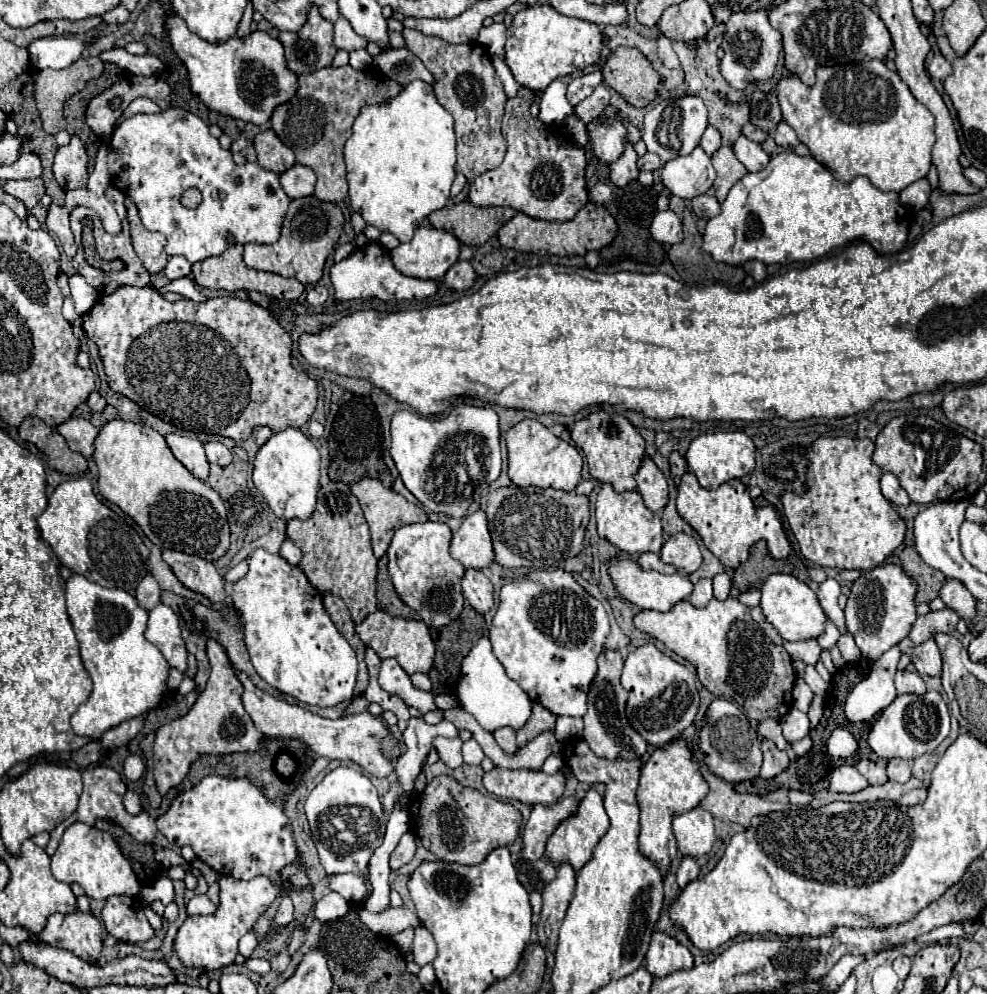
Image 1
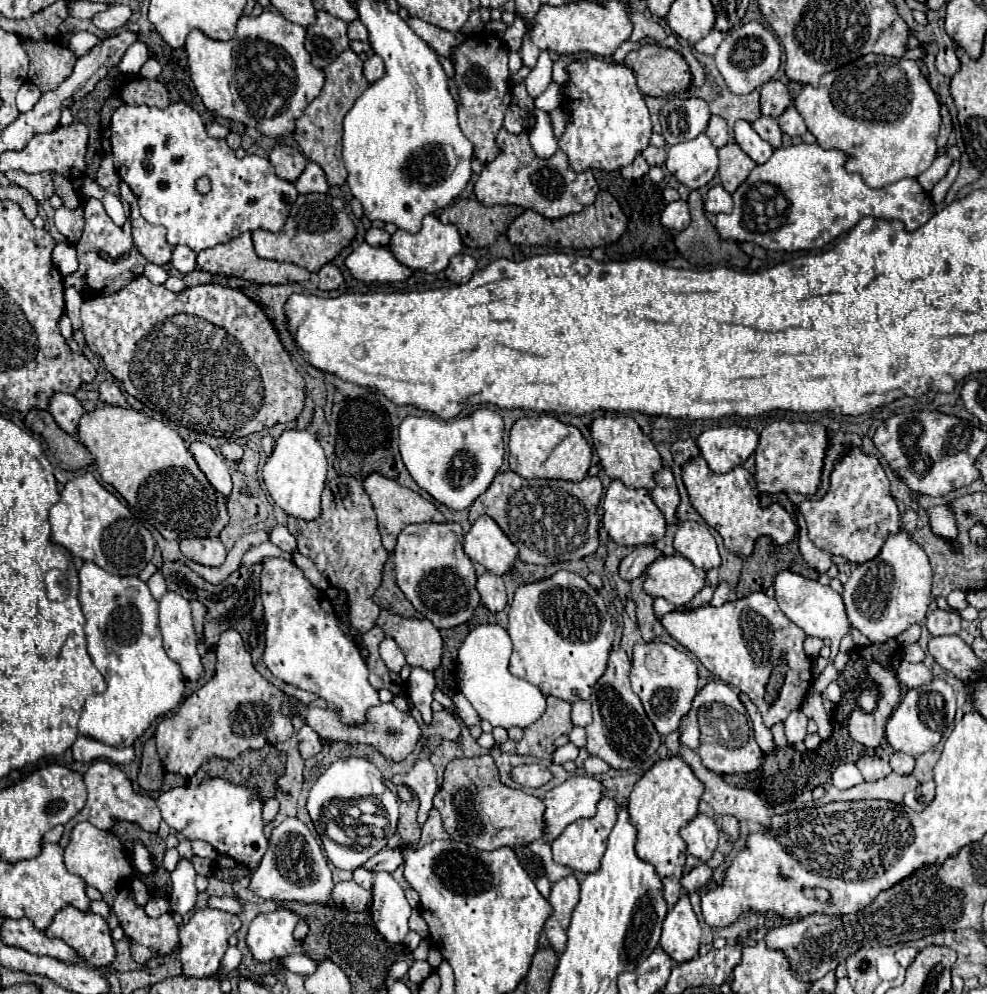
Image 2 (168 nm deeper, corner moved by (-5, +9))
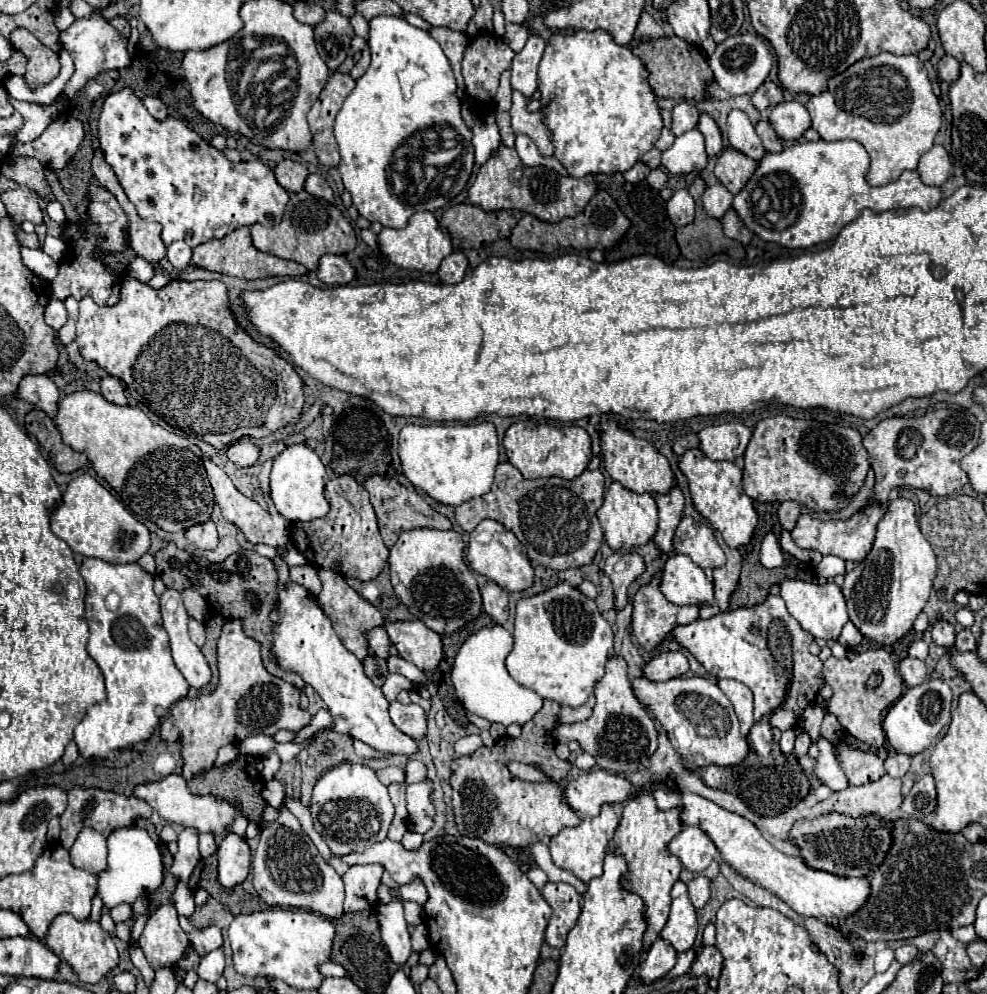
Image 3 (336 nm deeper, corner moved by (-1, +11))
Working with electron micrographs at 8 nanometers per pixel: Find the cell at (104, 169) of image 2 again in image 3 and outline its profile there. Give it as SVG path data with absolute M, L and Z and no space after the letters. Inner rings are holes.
M93 178L89 182L87 192L89 192L89 204L87 204L89 222L85 224L85 236L81 236L73 244L73 248L67 252L67 256L59 264L59 274L51 282L51 290L53 290L53 298L57 298L57 300L65 300L67 296L73 296L75 300L91 296L97 304L111 306L111 304L117 304L117 300L119 300L117 298L119 278L111 274L111 270L103 264L101 256L111 254L111 252L123 252L127 248L125 234L129 230L129 224L127 224L127 216L125 216L123 208L119 206L119 202L115 200L115 196L105 186L101 186L97 178Z

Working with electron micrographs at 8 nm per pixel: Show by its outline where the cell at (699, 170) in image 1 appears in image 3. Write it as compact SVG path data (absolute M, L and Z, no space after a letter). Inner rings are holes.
M695 128L675 138L673 146L663 152L663 166L671 174L701 172L707 166L707 152L703 134Z

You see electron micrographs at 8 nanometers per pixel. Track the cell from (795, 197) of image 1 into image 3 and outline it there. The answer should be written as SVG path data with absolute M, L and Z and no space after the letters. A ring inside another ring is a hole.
M855 140L797 142L789 148L783 148L783 152L767 152L759 160L757 170L753 172L745 188L733 198L731 208L737 212L745 228L757 234L761 240L775 242L785 248L811 248L815 244L835 238L841 232L841 228L853 222L865 208L873 212L887 212L899 208L921 208L923 212L929 212L941 202L941 190L937 186L923 184L917 172L905 170L895 182L873 188L865 182L867 168L869 168L869 154Z

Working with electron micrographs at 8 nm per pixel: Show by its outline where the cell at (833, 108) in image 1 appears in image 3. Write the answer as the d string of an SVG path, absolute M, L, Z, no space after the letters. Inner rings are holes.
M891 52L863 58L835 78L829 78L827 90L823 90L819 96L811 96L805 108L811 116L811 128L815 128L823 140L833 142L849 138L867 150L871 156L871 166L865 180L871 186L883 186L891 180L897 180L903 170L915 170L919 158L931 150L941 128L941 106L933 94L933 86L923 62L917 56L895 56Z

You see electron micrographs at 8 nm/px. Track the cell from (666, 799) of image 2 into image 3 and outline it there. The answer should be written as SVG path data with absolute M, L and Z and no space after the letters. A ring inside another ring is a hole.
M667 776L665 780L657 780L651 784L651 790L643 788L637 792L623 810L621 822L615 830L615 836L611 838L609 850L611 852L621 852L629 864L627 878L623 880L623 886L629 888L631 892L637 892L645 906L647 906L647 932L645 932L645 950L651 946L653 940L659 938L661 928L665 926L665 920L669 916L669 906L671 906L671 888L679 880L681 874L681 862L677 856L669 852L669 842L683 830L683 820L681 820L681 808L673 810L659 810L653 798L653 790L663 788L669 792L679 792L675 776Z

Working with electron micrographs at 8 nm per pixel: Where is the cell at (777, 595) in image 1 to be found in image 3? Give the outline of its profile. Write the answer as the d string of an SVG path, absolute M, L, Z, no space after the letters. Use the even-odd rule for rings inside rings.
M783 580L779 584L781 592L779 596L785 600L789 614L801 624L805 632L809 632L813 638L823 638L823 640L837 640L841 634L841 628L849 622L845 600L841 594L841 588L833 582L827 584L813 584L813 582L803 582L803 580Z

